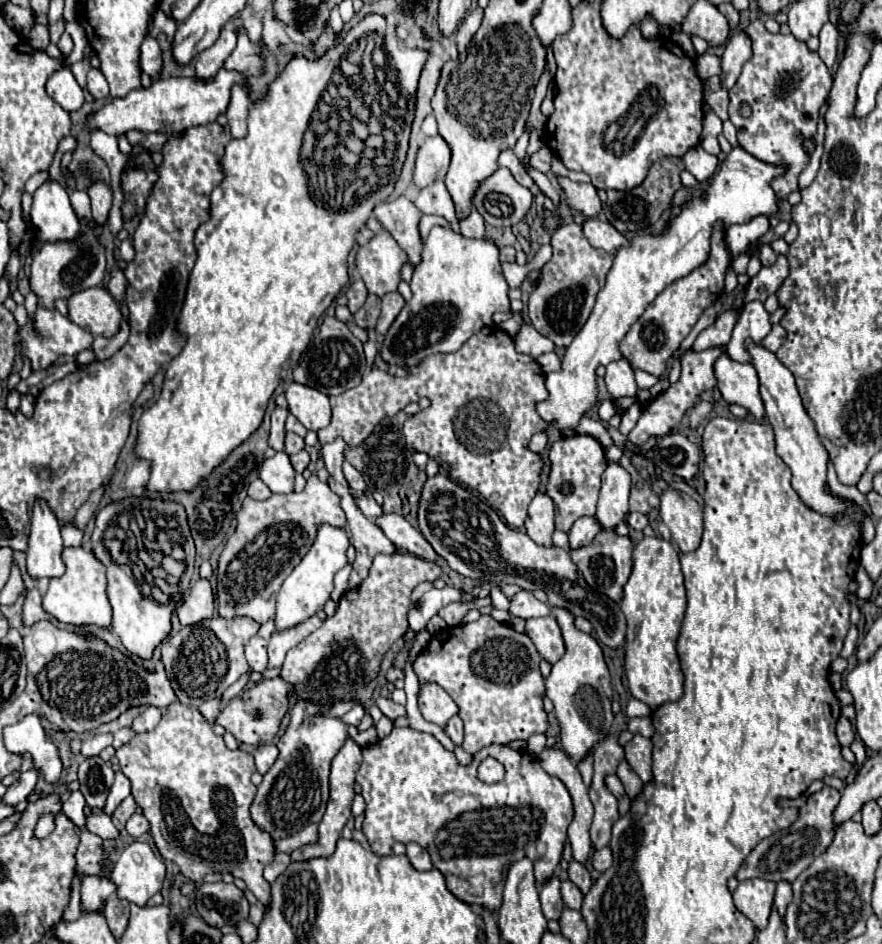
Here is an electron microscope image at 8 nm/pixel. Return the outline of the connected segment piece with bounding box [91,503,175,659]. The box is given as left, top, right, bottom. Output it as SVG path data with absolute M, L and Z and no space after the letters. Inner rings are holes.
M111 503L107 507L103 507L99 513L97 513L97 523L95 523L95 531L93 531L93 553L95 557L107 567L107 597L109 597L109 603L113 607L113 623L111 623L111 629L119 635L121 643L137 657L143 657L143 659L149 659L153 649L167 637L167 633L171 631L171 613L175 609L173 605L173 599L165 605L153 601L151 597L143 597L141 593L141 587L139 583L135 581L133 577L133 571L131 567L127 565L117 565L109 551L105 549L103 545L103 533L107 529L107 525L111 523L111 515L117 515L117 505Z

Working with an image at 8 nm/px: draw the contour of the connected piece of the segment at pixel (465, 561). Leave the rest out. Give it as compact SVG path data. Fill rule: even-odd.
M443 471L427 477L417 515L421 533L453 571L479 581L517 585L525 591L543 589L551 605L565 607L577 617L587 617L603 645L621 647L625 643L625 615L621 613L619 605L607 595L591 591L591 587L585 583L585 579L581 579L577 567L573 565L569 551L555 545L541 547L525 533L507 527L481 497L449 479L449 475Z

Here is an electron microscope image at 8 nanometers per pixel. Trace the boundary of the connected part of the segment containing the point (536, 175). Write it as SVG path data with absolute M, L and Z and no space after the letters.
M525 159L525 165L527 165L527 169L529 169L531 179L537 183L537 187L539 187L547 197L551 197L551 199L553 199L553 203L557 205L557 203L559 203L559 191L549 183L549 179L547 179L543 173L539 173L539 171L531 169L531 167L529 167L529 163L527 163L527 159Z

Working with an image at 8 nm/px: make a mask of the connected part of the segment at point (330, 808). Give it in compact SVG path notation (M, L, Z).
M347 737L343 747L339 749L339 753L335 755L333 763L331 763L331 797L329 797L329 803L327 803L327 811L319 823L319 839L311 845L303 845L299 849L295 849L291 853L291 859L293 861L305 861L305 859L311 859L311 857L327 857L335 851L335 843L341 835L341 829L345 827L347 819L351 817L351 803L353 803L353 783L355 783L355 773L359 771L359 765L361 765L361 747L351 739Z

